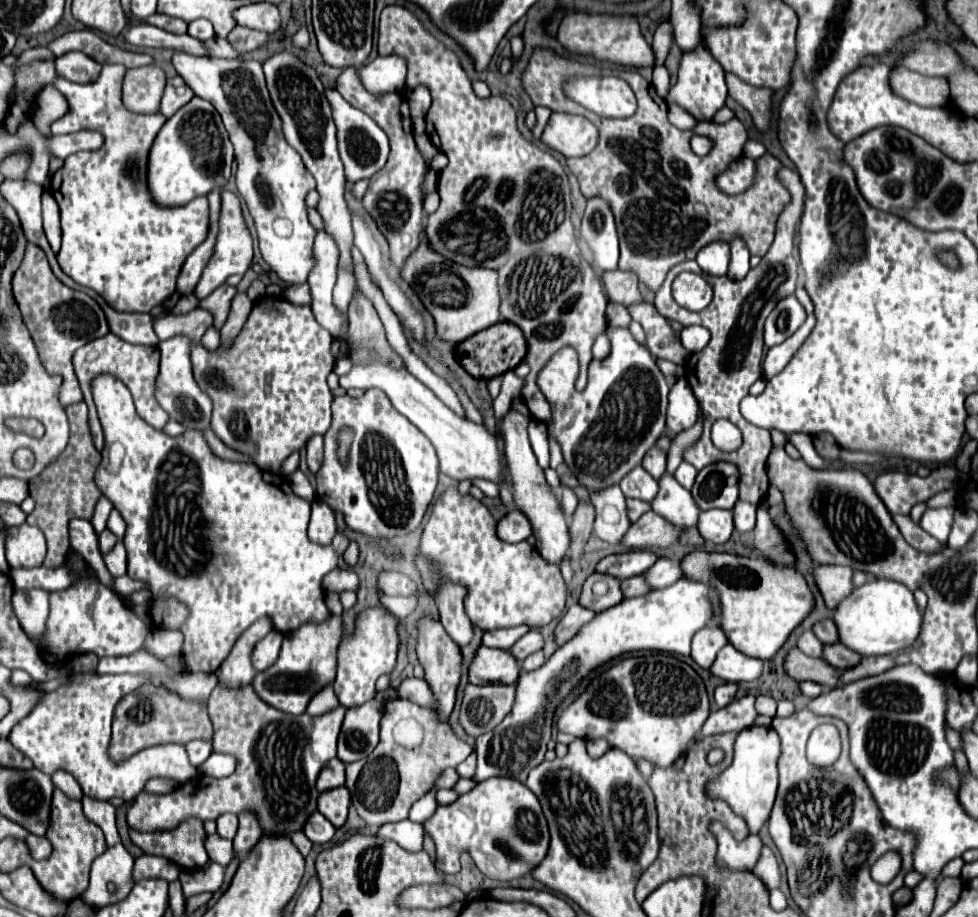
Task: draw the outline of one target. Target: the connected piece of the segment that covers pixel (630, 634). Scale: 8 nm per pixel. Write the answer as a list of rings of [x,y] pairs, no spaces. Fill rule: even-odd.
[[[682,578],[672,586],[652,590],[638,598],[626,598],[618,606],[600,612],[572,642],[560,646],[554,656],[534,672],[522,672],[516,684],[516,702],[512,712],[490,732],[476,740],[476,782],[506,776],[524,782],[528,772],[544,760],[546,742],[550,740],[550,716],[554,706],[578,684],[592,668],[636,650],[658,650],[690,656],[690,644],[698,630],[712,620],[708,586],[700,580]]]

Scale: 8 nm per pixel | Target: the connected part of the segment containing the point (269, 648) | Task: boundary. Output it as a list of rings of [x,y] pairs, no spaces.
[[[270,634],[266,638],[262,638],[256,648],[254,648],[254,668],[258,672],[264,672],[268,670],[276,660],[278,660],[278,654],[280,654],[280,644],[282,644],[282,638],[280,634]]]

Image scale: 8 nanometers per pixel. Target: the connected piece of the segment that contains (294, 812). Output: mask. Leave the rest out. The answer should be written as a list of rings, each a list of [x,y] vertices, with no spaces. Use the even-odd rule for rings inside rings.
[[[218,684],[208,704],[214,728],[213,751],[234,754],[238,758],[236,772],[220,780],[198,774],[168,794],[140,792],[128,808],[128,824],[144,832],[174,830],[190,818],[215,821],[226,812],[254,812],[266,836],[288,836],[290,832],[304,830],[306,820],[318,810],[318,774],[328,760],[336,758],[336,740],[344,712],[340,706],[340,710],[324,714],[324,718],[292,716],[268,706],[252,686],[228,690]],[[200,780],[208,780],[208,796],[200,794]]]

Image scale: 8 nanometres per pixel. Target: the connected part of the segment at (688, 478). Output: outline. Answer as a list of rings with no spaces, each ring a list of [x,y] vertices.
[[[682,462],[680,466],[678,466],[678,470],[676,470],[676,474],[674,474],[674,478],[686,488],[686,490],[690,490],[692,488],[692,484],[694,484],[694,478],[696,478],[696,468],[694,466],[690,466],[688,462]]]

